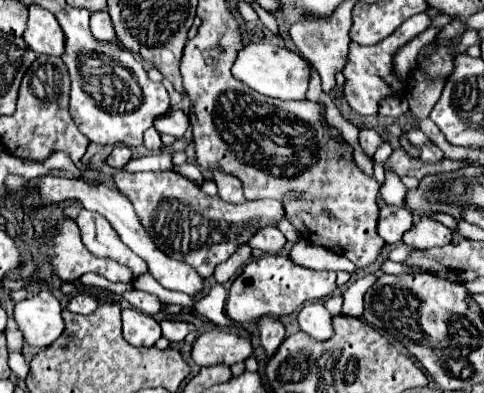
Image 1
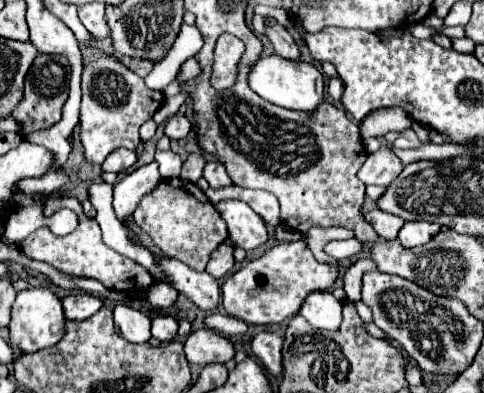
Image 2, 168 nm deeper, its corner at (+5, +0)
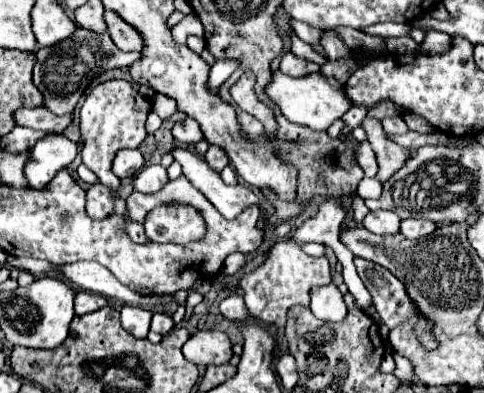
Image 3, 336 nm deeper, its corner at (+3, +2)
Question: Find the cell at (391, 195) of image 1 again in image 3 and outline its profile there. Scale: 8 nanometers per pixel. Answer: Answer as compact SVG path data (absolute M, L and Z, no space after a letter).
M365 178L365 180L361 180L361 184L357 188L357 194L363 200L365 198L377 198L377 196L381 196L381 182L373 180L373 178Z

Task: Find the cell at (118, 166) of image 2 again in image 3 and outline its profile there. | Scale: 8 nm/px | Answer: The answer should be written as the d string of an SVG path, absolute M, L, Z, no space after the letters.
M119 150L113 160L113 174L117 178L135 176L143 168L143 156L139 150Z

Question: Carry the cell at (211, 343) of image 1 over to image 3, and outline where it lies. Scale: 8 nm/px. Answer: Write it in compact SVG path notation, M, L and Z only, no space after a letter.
M201 330L195 332L183 346L183 356L197 364L197 366L209 366L209 364L227 364L233 356L231 340L227 334L217 330Z

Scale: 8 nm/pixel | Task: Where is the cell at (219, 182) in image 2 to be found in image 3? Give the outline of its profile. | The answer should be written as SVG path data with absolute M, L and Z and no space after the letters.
M209 146L207 154L205 154L205 162L207 162L209 168L213 168L215 172L221 172L221 170L229 164L229 158L225 156L225 152L223 152L219 146Z

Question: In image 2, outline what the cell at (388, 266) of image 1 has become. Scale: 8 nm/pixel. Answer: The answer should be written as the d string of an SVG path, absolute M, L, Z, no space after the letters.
M359 258L353 266L349 266L343 274L343 290L351 301L361 300L361 276L369 270L373 270L375 264L371 264L369 258Z

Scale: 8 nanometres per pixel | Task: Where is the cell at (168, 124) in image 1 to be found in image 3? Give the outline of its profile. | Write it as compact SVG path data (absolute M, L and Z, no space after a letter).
M185 118L173 126L173 138L181 144L197 144L203 138L203 132L201 132L197 120Z

